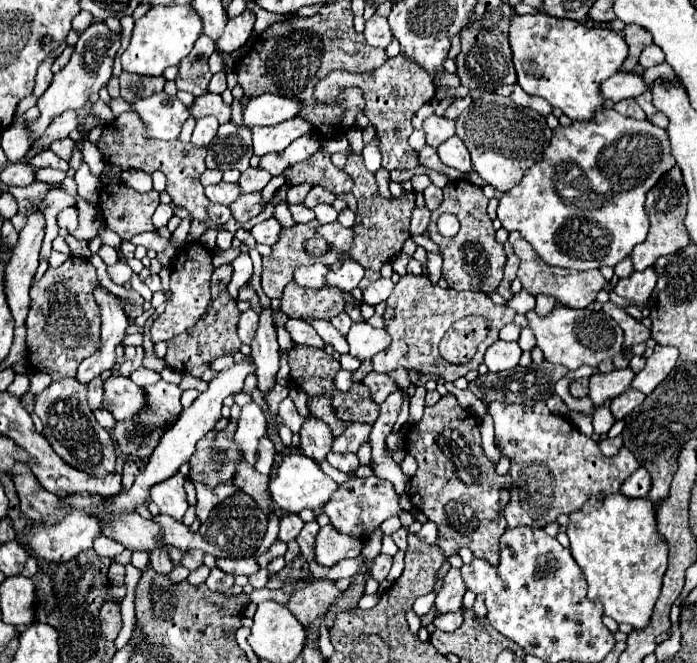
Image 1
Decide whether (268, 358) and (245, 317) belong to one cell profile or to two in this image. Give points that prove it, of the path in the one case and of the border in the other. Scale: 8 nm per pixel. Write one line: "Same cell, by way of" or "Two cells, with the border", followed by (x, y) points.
Two cells, with the border (250, 345), (252, 343), (252, 340), (254, 339), (254, 336), (256, 335), (256, 330), (259, 324), (259, 316), (257, 315), (257, 313)

